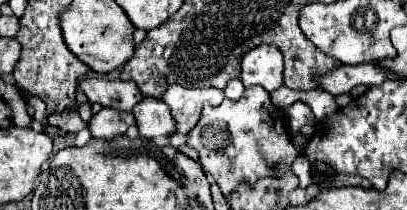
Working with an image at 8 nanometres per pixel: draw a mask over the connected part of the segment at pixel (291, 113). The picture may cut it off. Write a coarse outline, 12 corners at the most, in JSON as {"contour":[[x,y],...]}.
{"contour":[[294,102],[286,108],[290,134],[314,120],[310,106]]}

